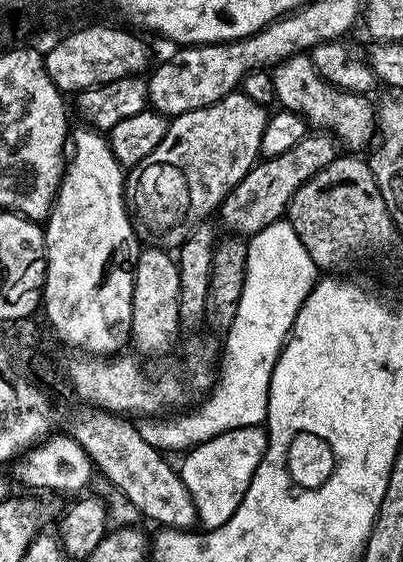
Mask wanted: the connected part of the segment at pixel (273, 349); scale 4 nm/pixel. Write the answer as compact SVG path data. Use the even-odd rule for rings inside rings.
M286 220L263 226L257 234L247 239L247 243L246 280L242 284L242 300L238 300L238 312L228 325L226 331L228 339L222 342L222 353L218 358L218 377L207 397L195 408L181 413L177 417L181 417L177 422L164 422L168 420L160 416L148 416L141 421L144 423L139 423L138 429L142 440L146 440L146 444L150 444L155 450L187 452L222 432L247 426L264 426L268 421L268 393L272 373L278 356L285 342L288 341L289 334L292 333L298 308L302 308L306 296L316 286L318 267L314 264L314 260L310 260L306 248L298 240L298 232L294 232L294 228Z

